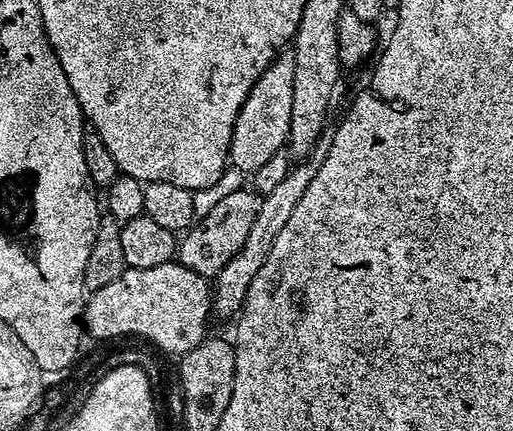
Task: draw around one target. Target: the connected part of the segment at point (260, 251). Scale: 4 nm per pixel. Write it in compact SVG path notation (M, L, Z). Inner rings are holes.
M321 134L312 148L312 152L306 158L295 161L291 165L284 180L272 192L261 195L262 203L260 212L256 212L256 220L252 224L252 232L248 232L248 240L244 240L244 248L224 264L224 268L218 273L216 281L212 286L212 310L215 315L222 318L233 319L242 313L242 305L248 296L248 288L260 272L260 264L268 260L268 252L272 252L272 244L276 236L280 236L280 231L284 229L284 224L292 217L292 212L296 209L296 204L304 197L304 191L308 189L308 184L312 184L312 179L316 177L316 172L320 172L320 164L324 164L324 156L328 156L330 147L330 134Z

